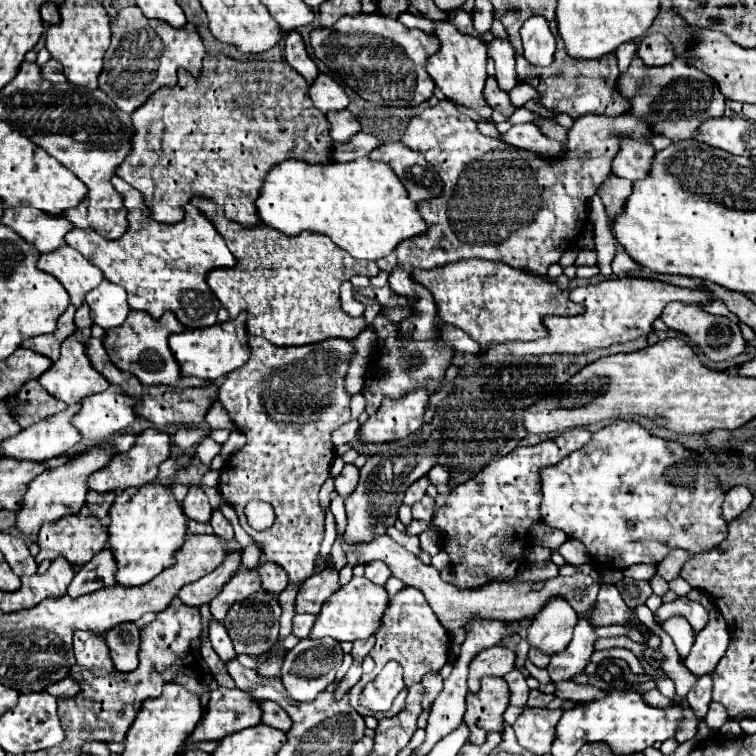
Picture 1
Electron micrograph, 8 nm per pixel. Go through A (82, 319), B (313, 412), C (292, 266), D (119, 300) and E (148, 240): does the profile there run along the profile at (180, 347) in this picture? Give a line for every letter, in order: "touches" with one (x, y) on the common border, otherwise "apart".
A: apart
B: touches (245, 362)
C: touches (245, 319)
D: apart
E: touches (203, 326)

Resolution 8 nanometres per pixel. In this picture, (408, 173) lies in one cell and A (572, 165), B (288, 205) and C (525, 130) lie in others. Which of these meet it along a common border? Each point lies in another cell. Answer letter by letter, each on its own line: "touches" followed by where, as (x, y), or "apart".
A: touches (430, 164)
B: touches (395, 175)
C: apart

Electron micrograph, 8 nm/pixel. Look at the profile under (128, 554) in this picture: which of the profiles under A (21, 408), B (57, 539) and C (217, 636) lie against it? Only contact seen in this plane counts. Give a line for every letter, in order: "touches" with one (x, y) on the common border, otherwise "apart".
A: apart
B: touches (108, 535)
C: apart

